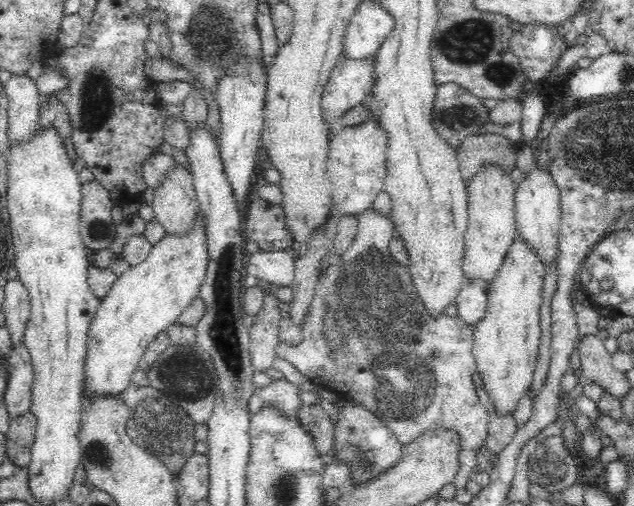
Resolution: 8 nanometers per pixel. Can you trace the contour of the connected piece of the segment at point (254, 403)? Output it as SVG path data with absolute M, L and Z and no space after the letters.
M275 378L267 388L257 389L249 400L250 415L257 414L263 404L278 406L284 411L284 414L296 414L301 401L299 395L302 388L296 388L286 379Z

